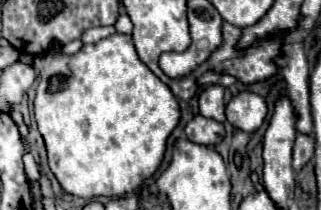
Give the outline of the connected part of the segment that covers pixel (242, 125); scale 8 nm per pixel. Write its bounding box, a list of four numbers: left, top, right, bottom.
[226,90,266,132]

